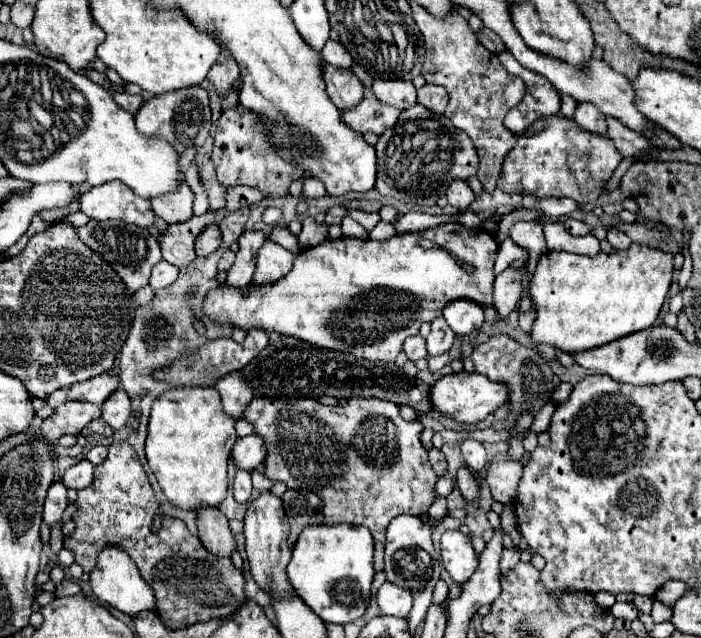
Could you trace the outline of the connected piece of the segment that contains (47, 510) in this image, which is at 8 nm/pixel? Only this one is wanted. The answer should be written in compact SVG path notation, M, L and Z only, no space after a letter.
M62 480L54 482L46 494L46 504L44 504L44 522L54 528L60 520L62 520L62 514L68 506L68 496L66 496L66 486Z

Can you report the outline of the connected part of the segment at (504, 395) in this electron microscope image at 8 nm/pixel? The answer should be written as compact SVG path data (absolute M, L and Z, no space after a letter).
M460 372L460 374L448 374L442 376L432 388L430 388L430 404L436 412L442 416L452 416L460 424L476 424L482 422L486 416L490 416L494 410L498 410L508 400L508 390L504 384L492 382L486 376L478 372Z

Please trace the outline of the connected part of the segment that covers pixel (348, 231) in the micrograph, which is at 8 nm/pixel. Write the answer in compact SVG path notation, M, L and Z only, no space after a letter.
M344 218L342 220L342 234L348 238L368 238L368 230L364 230L358 222L354 222L352 218Z

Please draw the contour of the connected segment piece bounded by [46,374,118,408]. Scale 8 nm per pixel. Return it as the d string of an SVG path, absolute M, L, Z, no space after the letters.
M110 374L96 376L96 380L84 380L84 384L72 384L68 388L60 388L48 396L46 404L58 408L68 400L86 400L94 404L102 404L114 390L118 388L118 380Z

